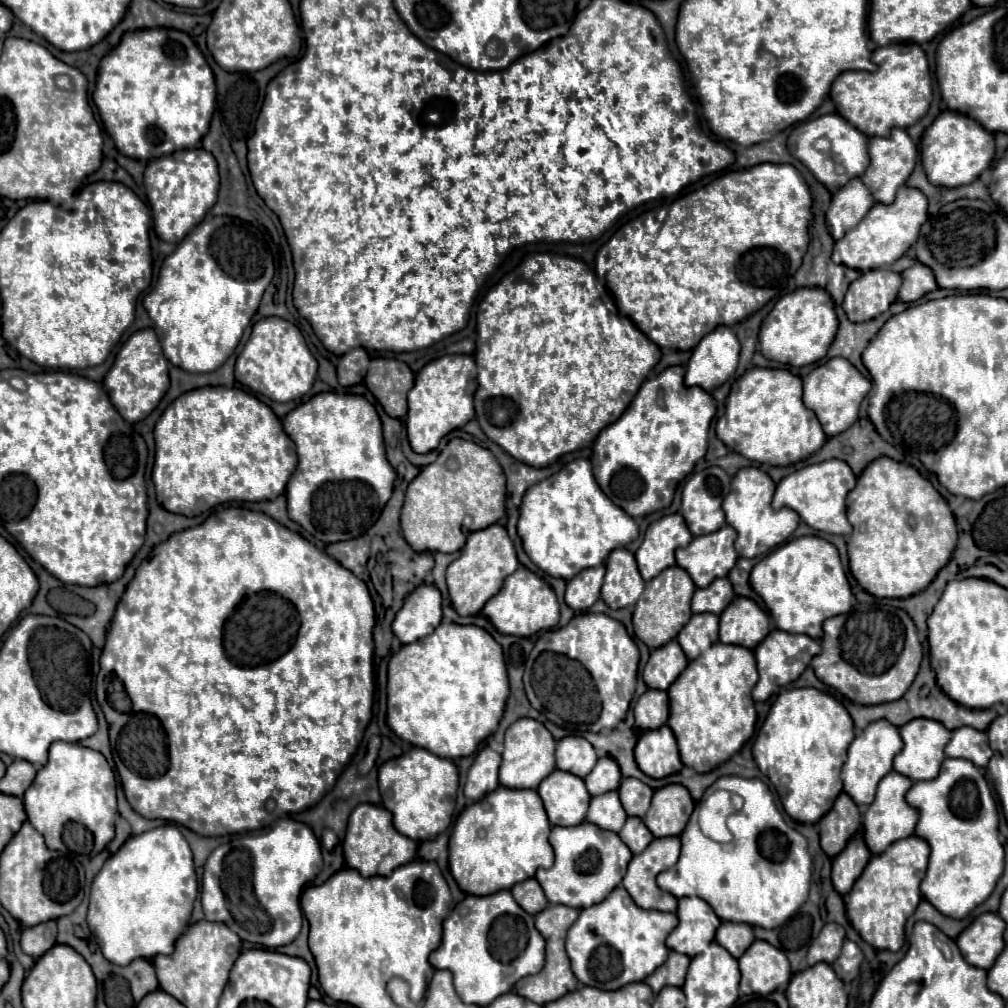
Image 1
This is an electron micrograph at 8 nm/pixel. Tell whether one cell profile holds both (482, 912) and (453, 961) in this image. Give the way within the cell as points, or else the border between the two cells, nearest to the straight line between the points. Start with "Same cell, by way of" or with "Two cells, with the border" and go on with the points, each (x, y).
Same cell, by way of (471, 953)

